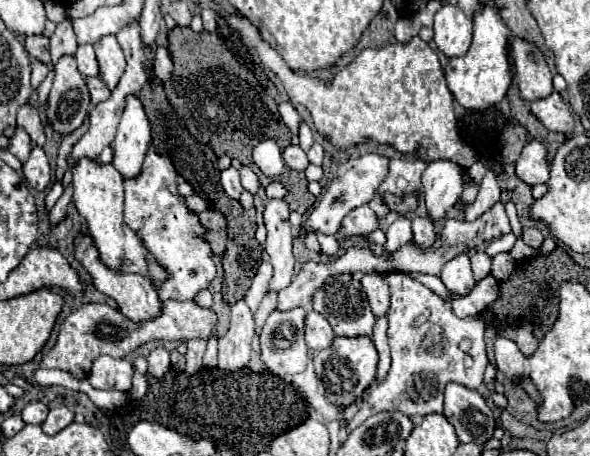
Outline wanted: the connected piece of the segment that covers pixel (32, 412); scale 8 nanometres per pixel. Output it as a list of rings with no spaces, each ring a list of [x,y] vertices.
[[[30,402],[22,410],[22,420],[26,424],[42,424],[48,416],[48,406],[44,402]]]

